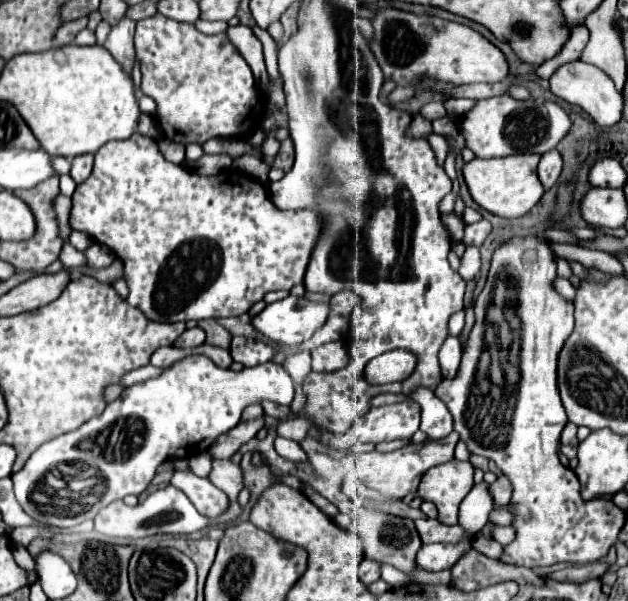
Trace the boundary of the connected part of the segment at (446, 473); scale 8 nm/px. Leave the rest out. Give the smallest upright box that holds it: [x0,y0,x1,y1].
[418,459,474,525]

